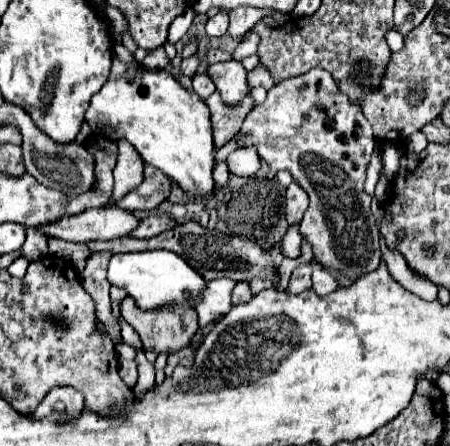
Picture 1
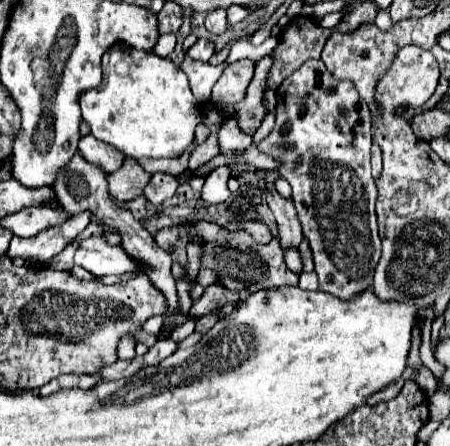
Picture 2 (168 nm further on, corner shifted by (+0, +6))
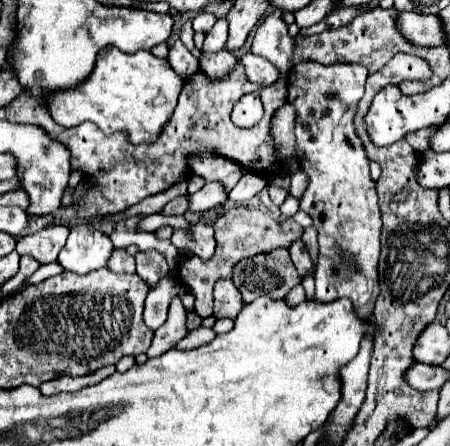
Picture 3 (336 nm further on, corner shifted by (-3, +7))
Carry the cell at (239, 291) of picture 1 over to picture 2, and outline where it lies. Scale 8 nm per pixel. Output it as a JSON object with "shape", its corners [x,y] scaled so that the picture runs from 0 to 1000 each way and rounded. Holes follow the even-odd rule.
{"shape":[[[480,632],[476,641],[453,650],[453,664],[440,677],[431,677],[422,709],[458,709],[480,691],[493,691],[498,682],[520,682],[520,677],[529,677],[529,659],[520,659],[516,650],[502,650],[498,637]]]}

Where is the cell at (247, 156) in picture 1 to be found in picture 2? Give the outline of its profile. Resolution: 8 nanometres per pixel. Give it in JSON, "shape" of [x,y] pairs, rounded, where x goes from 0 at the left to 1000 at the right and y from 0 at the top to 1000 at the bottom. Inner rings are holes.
{"shape":[[[489,372],[489,377],[471,381],[458,395],[458,413],[449,422],[449,448],[467,453],[467,457],[489,457],[489,453],[509,444],[507,399],[511,399],[511,377],[507,372]]]}

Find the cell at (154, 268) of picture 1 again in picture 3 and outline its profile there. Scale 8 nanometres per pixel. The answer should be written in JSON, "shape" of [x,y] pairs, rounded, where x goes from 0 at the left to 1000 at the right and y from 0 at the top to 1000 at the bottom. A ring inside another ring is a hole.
{"shape":[[[202,500],[162,504],[149,545],[127,576],[127,590],[144,608],[189,617],[198,608],[233,599],[247,563],[251,545],[238,536],[233,522],[216,518]]]}

